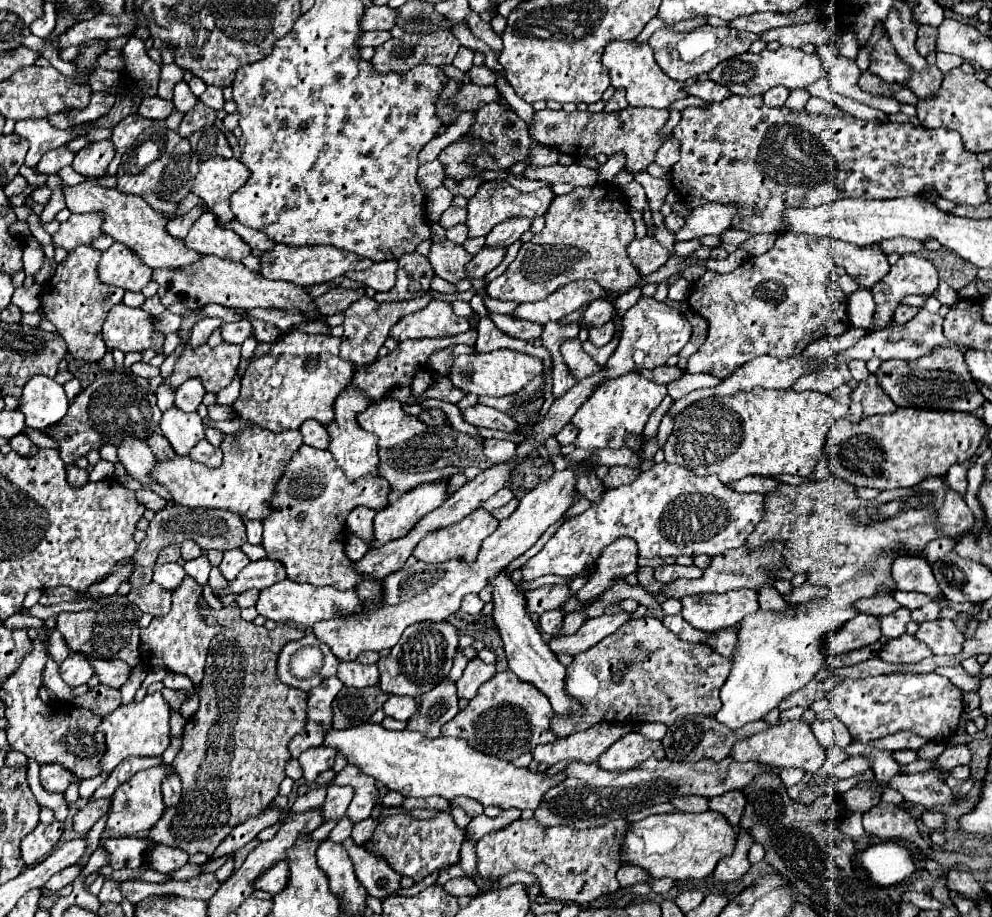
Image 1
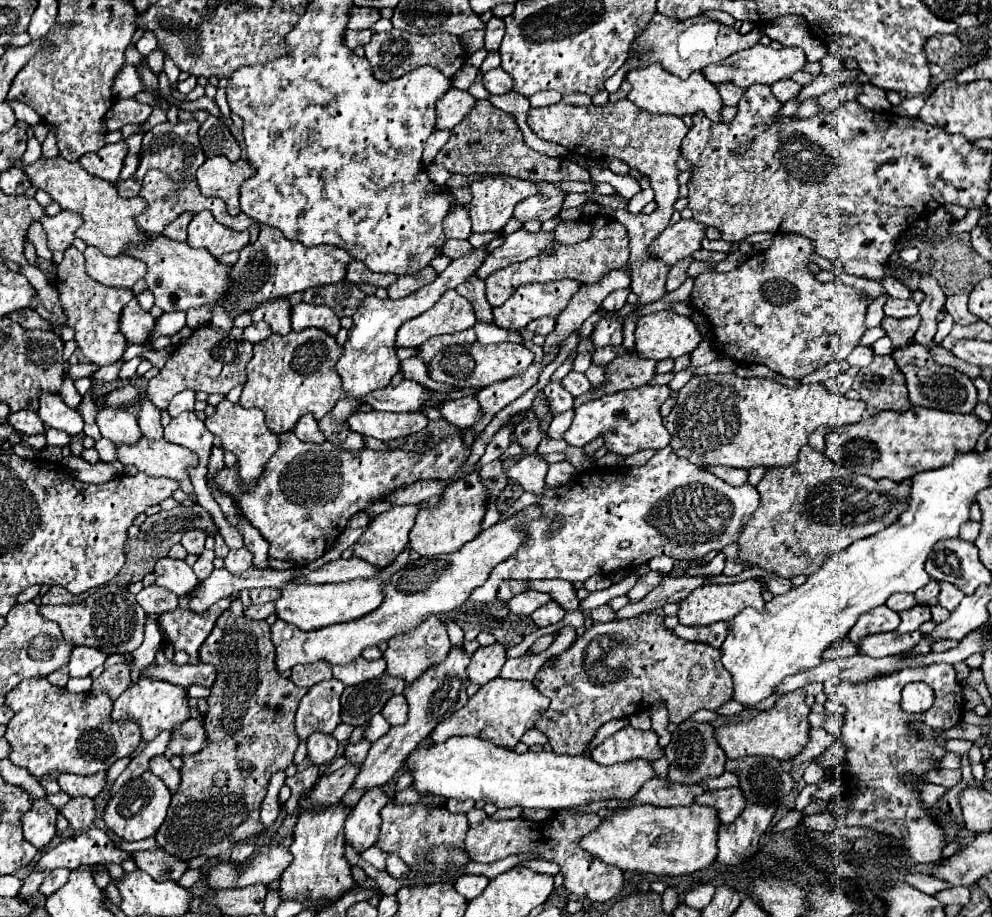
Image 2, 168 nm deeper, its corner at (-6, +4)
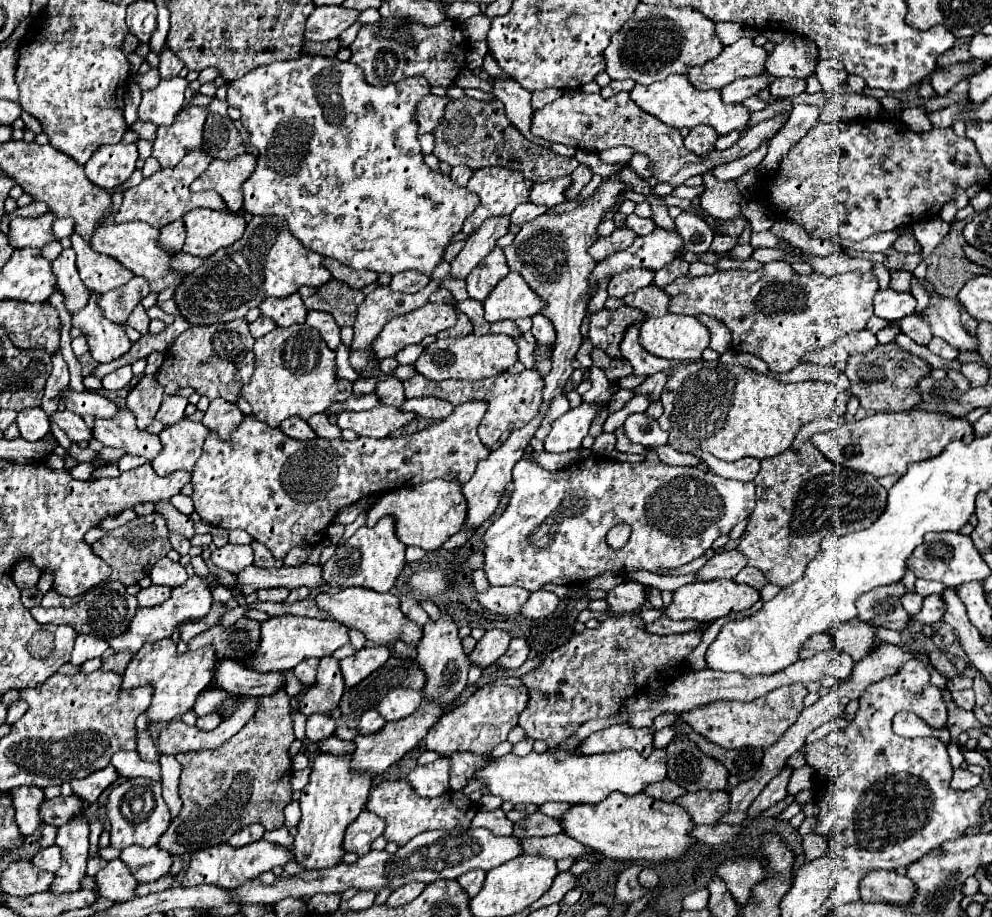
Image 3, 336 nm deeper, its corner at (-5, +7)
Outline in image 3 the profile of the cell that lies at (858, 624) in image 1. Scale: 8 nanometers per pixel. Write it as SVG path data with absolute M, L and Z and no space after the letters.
M896 583L884 589L874 589L872 593L864 593L864 597L856 601L858 619L886 629L902 631L908 625L908 613L900 605L900 597L904 593L906 593L904 583Z

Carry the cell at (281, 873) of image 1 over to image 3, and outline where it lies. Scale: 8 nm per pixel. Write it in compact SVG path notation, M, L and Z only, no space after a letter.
M264 839L244 845L244 847L230 847L230 845L216 845L212 849L202 849L196 851L188 871L182 877L184 887L194 887L194 885L216 885L226 887L226 889L236 889L244 885L246 881L258 877L264 871L272 871L274 867L284 867L288 861L292 861L292 851L280 843L268 843Z

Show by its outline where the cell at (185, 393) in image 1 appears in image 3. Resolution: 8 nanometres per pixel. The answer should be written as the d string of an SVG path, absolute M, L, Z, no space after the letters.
M172 395L172 397L164 397L158 413L156 413L156 419L162 421L164 425L172 425L176 421L180 421L184 417L184 409L188 405L188 399L186 397L180 397L180 395Z

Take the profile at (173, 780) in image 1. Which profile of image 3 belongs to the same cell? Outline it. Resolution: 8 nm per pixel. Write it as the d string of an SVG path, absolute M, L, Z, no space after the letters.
M142 715L138 717L136 723L138 723L138 733L140 733L140 737L138 737L138 753L140 753L140 757L144 761L148 761L148 763L158 763L160 761L160 751L154 747L152 739L150 739L148 723L144 721Z

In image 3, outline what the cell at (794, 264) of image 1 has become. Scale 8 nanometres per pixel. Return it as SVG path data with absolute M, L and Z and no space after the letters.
M772 261L772 263L766 263L764 267L756 269L756 271L742 271L742 269L730 269L730 271L718 271L714 275L704 275L704 277L694 277L694 279L686 279L686 277L680 277L676 281L676 287L678 291L674 293L674 299L670 303L670 309L676 311L676 313L682 313L682 315L698 315L698 313L706 313L710 317L716 317L718 321L722 321L730 331L732 331L732 349L734 351L748 351L752 355L758 355L762 361L768 363L770 371L774 373L788 373L792 371L794 367L798 367L802 363L802 357L806 353L812 353L812 351L820 351L820 349L826 349L830 347L840 335L848 335L848 333L858 333L862 329L866 329L866 323L868 319L874 315L874 309L872 309L872 299L878 291L878 279L874 273L856 273L856 277L798 277L792 269L790 269L790 263L780 263L780 261Z

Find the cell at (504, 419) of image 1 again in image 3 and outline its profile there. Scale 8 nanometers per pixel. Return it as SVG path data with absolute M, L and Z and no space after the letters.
M416 397L416 399L406 399L400 409L414 411L420 417L426 417L426 419L442 421L454 411L454 405L450 401L440 399L440 397Z

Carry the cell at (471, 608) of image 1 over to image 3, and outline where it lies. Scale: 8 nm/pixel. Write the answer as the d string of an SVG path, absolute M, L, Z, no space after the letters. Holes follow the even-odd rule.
M650 451L646 455L644 461L640 463L620 463L620 461L610 461L602 455L596 455L596 457L586 457L586 459L580 459L564 469L558 469L558 471L548 471L544 469L542 465L538 465L530 453L526 453L516 465L514 465L514 491L510 495L510 501L508 501L508 507L506 511L490 525L490 529L484 533L484 545L482 545L482 551L484 551L484 573L486 573L486 579L490 585L518 585L518 587L524 587L528 591L536 591L540 585L544 583L556 583L556 585L576 585L576 583L584 583L600 573L606 573L606 571L612 571L612 573L630 573L630 571L636 571L636 569L646 569L646 571L658 571L660 567L680 567L684 563L690 563L692 559L700 557L718 537L722 535L728 535L730 529L748 519L752 509L754 509L754 503L756 503L756 489L754 489L754 483L744 483L744 481L736 481L736 479L724 479L712 471L704 473L696 467L672 467L672 465L666 465L660 461L660 457L656 455L656 451ZM618 523L628 523L632 527L632 535L630 535L630 541L622 547L622 549L612 549L608 543L606 543L606 533L618 525Z

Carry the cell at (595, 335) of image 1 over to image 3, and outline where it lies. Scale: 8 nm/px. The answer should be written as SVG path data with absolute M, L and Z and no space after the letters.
M618 307L614 311L602 309L590 317L590 339L598 349L604 349L608 355L622 357L620 355L620 341L628 325L644 321L644 313L634 307Z

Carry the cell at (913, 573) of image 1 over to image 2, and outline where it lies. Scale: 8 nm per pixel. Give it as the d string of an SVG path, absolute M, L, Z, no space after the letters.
M941 582L941 592L939 592L939 606L943 606L945 610L949 610L949 612L953 612L957 606L959 606L959 602L963 600L963 592L957 588L957 586L951 586L949 582Z

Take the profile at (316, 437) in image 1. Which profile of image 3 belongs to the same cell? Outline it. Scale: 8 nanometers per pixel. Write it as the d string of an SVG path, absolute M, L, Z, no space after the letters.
M298 415L288 417L288 421L282 421L282 423L280 423L280 429L282 429L288 437L292 437L292 439L314 439L314 437L316 437L314 429L312 429L302 417L298 417Z

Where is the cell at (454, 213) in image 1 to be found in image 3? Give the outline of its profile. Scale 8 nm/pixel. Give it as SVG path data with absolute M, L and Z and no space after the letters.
M452 167L450 179L452 179L458 187L466 187L470 175L472 175L472 169L468 169L468 167Z

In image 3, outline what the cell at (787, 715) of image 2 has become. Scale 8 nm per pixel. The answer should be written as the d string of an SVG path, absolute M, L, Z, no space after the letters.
M802 683L780 687L770 691L768 695L750 701L750 703L738 703L738 701L716 701L716 705L706 705L700 709L692 709L682 713L682 719L704 739L718 743L724 749L742 749L742 747L756 747L766 749L774 745L790 725L796 723L798 715L804 709L804 697L806 687Z

